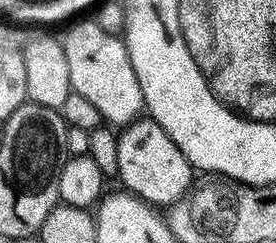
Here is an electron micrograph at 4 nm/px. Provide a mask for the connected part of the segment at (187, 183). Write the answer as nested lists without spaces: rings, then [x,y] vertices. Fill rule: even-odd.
[[[142,116],[117,134],[117,142],[117,178],[125,185],[122,187],[128,193],[143,199],[154,208],[168,208],[189,193],[195,182],[195,168],[185,159],[183,152],[179,152],[175,140],[163,132],[158,122]]]

